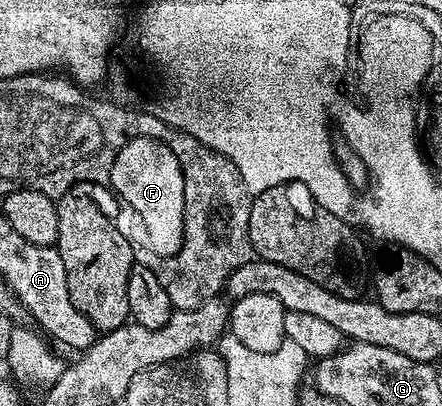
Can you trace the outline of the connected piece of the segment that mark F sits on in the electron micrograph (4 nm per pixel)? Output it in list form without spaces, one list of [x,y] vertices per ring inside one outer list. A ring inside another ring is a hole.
[[[131,136],[113,161],[109,186],[138,215],[145,231],[145,244],[160,256],[174,256],[183,243],[188,196],[182,166],[173,151],[158,138]]]

